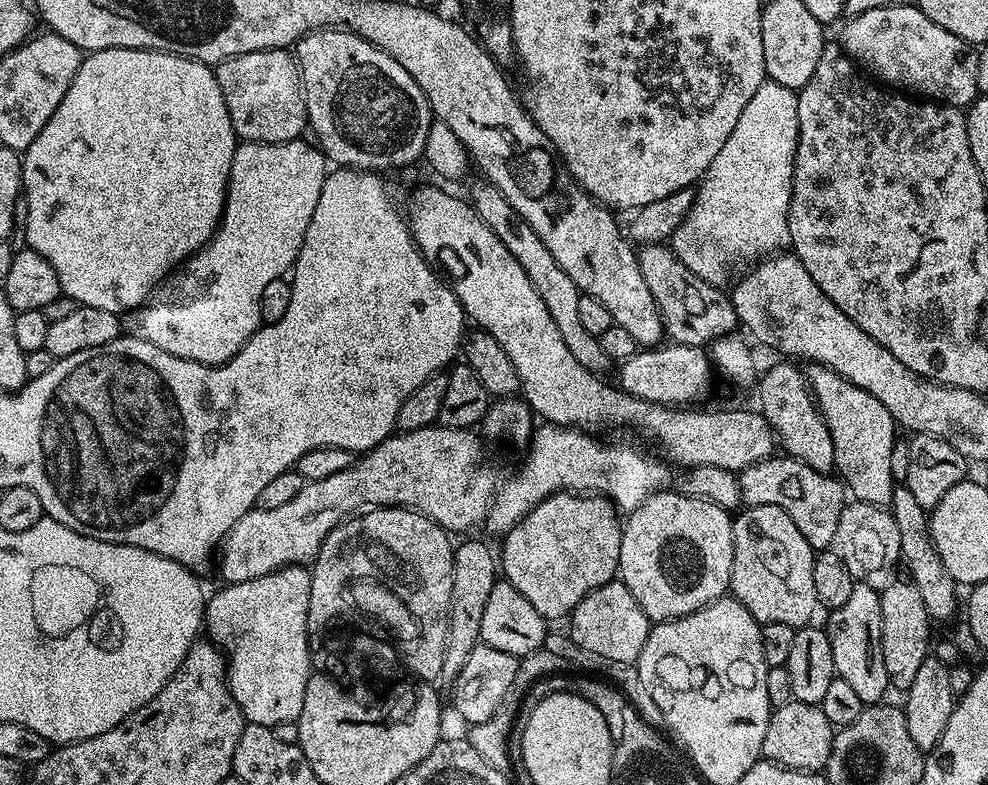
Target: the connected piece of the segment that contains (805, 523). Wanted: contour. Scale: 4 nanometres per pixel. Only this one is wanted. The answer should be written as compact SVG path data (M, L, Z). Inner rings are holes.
M776 454L741 468L738 489L745 505L778 506L786 510L790 514L790 522L802 530L812 549L827 549L835 536L837 539L840 511L846 506L846 488L835 475L816 472L787 454Z

